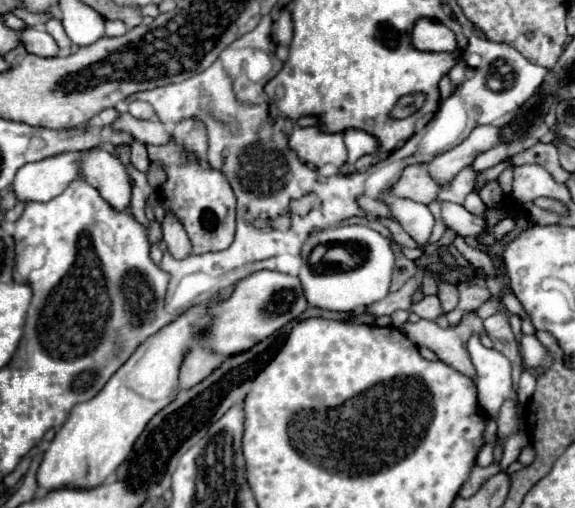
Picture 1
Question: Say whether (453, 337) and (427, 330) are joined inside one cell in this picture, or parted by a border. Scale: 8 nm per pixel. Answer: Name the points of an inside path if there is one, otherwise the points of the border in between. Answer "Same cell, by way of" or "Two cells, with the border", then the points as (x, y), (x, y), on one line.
Same cell, by way of (440, 337)

